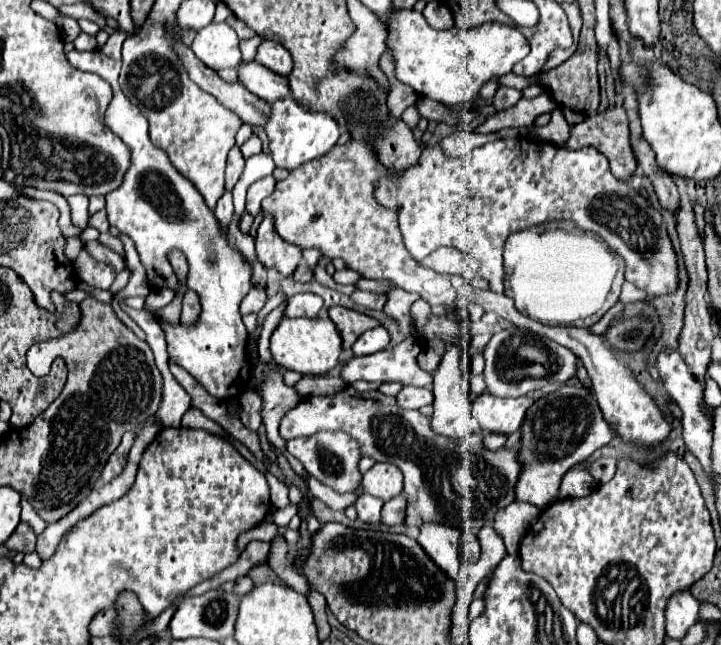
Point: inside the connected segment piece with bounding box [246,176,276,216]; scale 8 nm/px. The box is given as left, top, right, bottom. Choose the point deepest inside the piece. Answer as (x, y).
(264, 187)

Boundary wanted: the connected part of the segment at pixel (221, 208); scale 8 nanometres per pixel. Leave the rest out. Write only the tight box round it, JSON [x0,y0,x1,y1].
[214,190,234,230]

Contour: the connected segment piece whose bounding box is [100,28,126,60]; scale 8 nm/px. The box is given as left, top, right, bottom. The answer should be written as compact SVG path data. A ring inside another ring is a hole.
M116 28L116 32L114 34L110 34L110 38L106 40L106 44L100 48L106 56L110 56L110 58L122 58L120 56L120 50L122 50L122 42L126 40L126 32L122 30L122 28Z

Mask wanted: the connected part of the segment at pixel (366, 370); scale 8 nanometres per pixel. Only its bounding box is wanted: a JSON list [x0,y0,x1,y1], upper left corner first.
[342,336,432,386]

